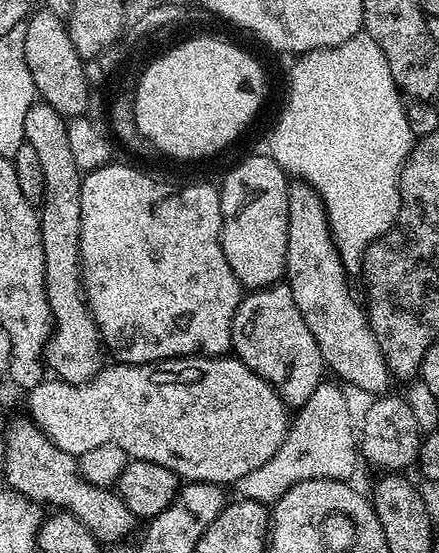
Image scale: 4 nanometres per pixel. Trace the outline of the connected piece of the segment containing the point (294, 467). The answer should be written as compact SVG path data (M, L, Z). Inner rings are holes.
M322 381L306 403L298 408L283 445L272 459L237 479L233 487L240 498L271 505L295 484L305 480L352 480L359 464L359 439L355 434L355 419L349 416L349 403L340 391L342 388L333 383Z

